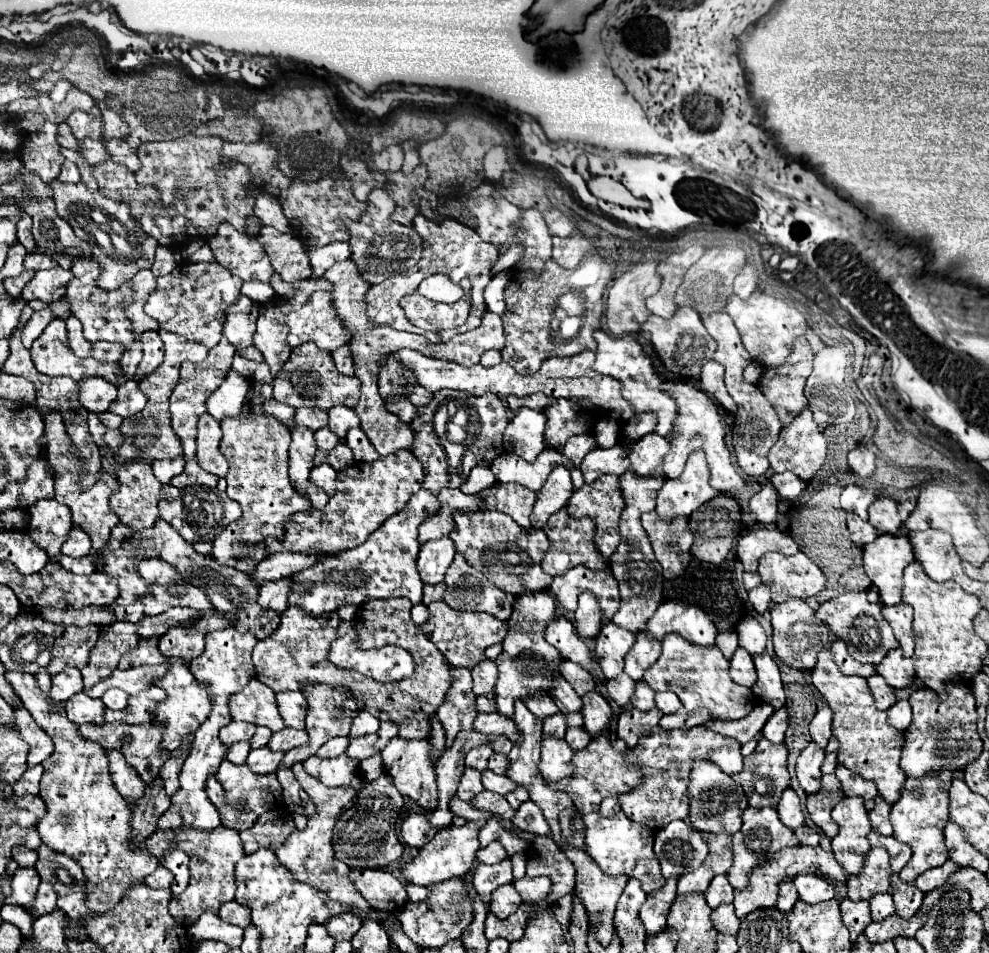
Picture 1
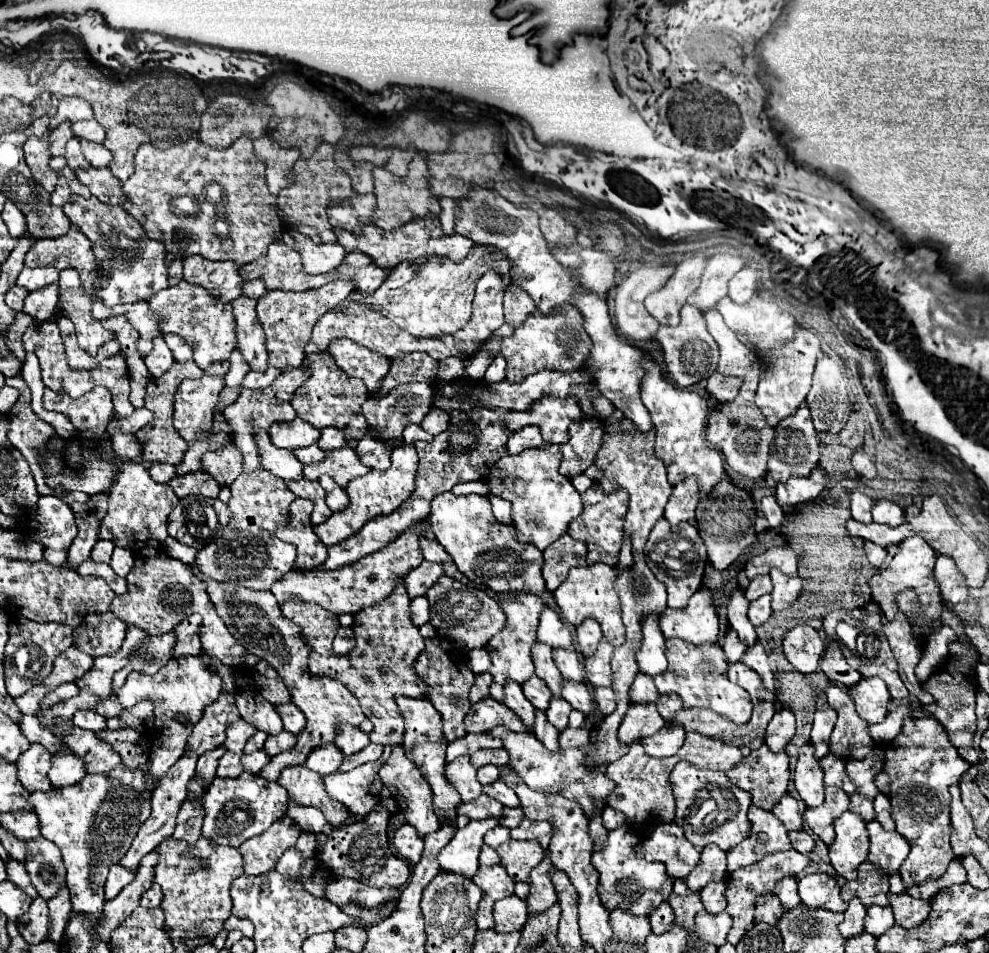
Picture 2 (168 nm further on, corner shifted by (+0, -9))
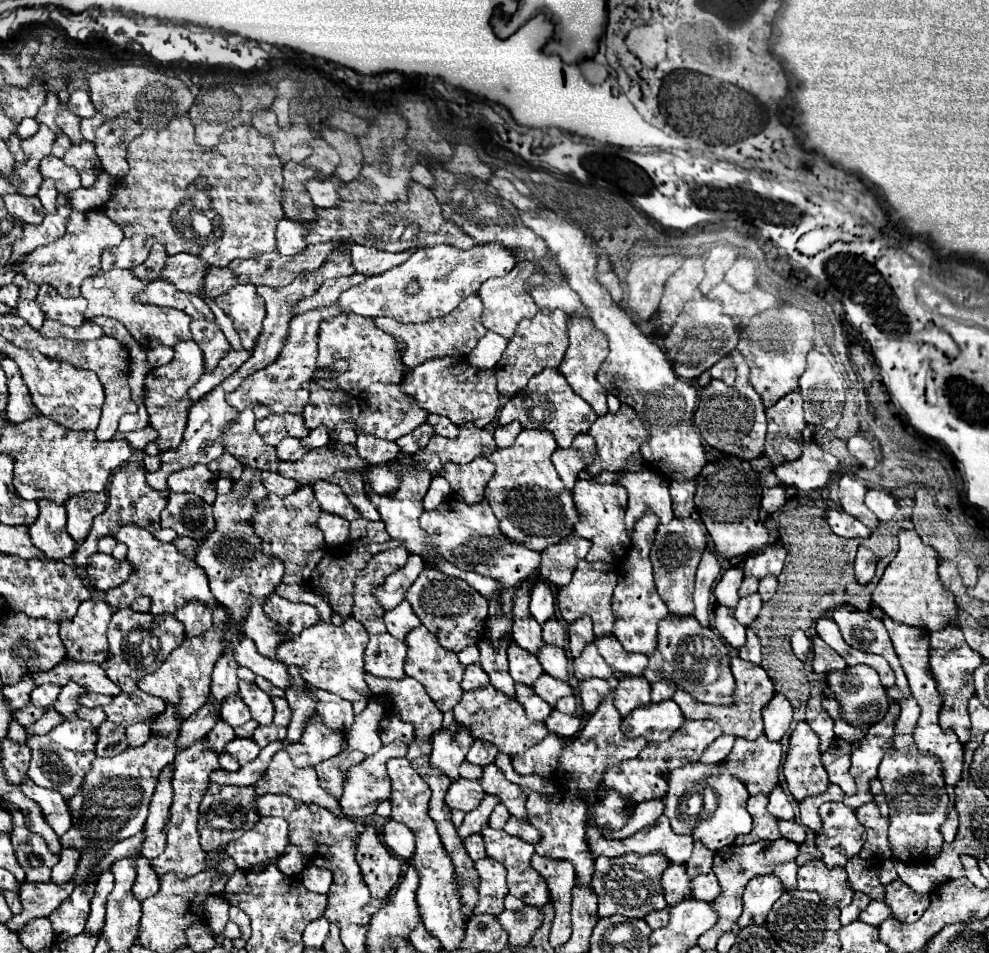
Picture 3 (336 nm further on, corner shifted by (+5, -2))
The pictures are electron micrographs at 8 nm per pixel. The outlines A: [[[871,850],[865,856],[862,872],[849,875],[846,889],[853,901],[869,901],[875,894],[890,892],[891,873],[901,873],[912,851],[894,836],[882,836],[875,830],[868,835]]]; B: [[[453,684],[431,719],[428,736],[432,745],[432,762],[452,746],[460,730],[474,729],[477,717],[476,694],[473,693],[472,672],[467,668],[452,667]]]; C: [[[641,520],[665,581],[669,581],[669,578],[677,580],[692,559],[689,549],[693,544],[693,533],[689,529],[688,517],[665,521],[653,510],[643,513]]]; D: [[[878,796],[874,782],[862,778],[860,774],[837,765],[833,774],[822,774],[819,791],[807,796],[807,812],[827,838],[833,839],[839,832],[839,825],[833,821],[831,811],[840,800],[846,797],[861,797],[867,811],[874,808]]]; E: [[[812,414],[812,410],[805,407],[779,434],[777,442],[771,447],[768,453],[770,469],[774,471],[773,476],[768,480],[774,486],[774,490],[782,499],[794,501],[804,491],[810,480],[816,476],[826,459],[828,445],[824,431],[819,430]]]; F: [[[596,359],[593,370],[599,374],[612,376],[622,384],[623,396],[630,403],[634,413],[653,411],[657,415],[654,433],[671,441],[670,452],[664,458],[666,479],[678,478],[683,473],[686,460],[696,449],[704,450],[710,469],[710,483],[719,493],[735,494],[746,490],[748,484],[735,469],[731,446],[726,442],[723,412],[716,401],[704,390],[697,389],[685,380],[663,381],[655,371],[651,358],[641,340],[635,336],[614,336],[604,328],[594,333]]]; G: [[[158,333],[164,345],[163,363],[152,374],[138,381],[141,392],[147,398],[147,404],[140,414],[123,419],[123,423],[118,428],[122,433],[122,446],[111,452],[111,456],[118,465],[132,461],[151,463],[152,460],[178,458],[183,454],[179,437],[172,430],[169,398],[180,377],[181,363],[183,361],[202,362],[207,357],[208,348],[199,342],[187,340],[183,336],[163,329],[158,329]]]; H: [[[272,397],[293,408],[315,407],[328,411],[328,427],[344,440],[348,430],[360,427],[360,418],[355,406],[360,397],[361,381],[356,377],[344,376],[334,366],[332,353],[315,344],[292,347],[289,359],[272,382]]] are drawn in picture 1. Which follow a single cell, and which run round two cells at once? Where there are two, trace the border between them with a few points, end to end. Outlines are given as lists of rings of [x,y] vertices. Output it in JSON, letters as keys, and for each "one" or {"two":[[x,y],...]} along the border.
{"A":{"two":[[872,847],[881,846],[886,851],[889,857],[889,867],[892,872]]},"B":{"two":[[436,715],[444,730],[445,748]]},"C":"one","D":{"two":[[834,772],[834,775],[840,782],[842,792],[846,796]]},"E":{"two":[[774,473],[787,470],[792,471],[807,483]]},"F":{"two":[[664,381],[661,387],[673,399],[677,413],[673,431],[665,436]]},"G":"one","H":{"two":[[354,409],[350,405],[337,404],[332,405],[327,410]]}}

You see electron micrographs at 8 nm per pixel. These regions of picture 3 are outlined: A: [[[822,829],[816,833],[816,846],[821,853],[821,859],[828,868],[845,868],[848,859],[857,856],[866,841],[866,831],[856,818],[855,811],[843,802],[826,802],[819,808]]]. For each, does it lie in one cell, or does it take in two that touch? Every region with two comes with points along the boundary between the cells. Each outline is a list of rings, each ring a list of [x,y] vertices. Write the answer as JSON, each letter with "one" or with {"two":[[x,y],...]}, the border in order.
{"A":"one"}

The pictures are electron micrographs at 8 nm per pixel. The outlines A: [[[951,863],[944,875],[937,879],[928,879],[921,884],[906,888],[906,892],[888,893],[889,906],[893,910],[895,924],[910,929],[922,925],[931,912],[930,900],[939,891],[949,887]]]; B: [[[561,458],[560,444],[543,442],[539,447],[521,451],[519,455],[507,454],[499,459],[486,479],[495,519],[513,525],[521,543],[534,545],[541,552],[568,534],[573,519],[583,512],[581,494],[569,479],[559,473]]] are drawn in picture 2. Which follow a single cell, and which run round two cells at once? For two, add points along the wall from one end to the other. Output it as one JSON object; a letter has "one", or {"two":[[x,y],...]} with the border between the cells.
{"A":{"two":[[906,891],[914,897],[929,901]]},"B":{"two":[[490,495],[500,496],[510,504],[511,523]]}}

